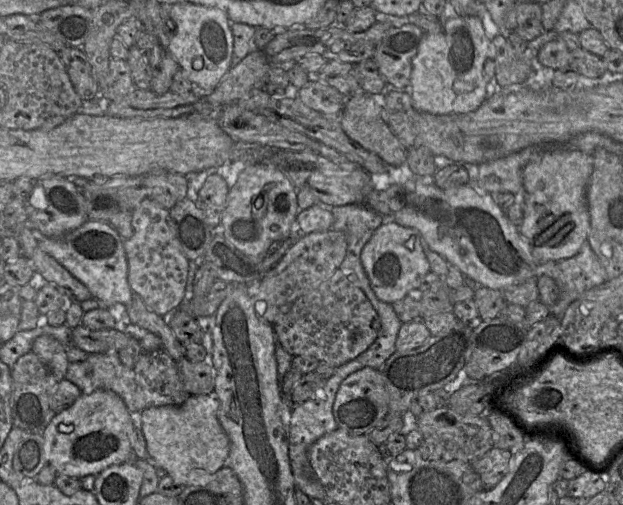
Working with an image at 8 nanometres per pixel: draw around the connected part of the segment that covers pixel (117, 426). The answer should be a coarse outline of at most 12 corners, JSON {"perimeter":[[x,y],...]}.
{"perimeter":[[82,393],[42,433],[47,465],[81,479],[129,462],[131,413]]}

